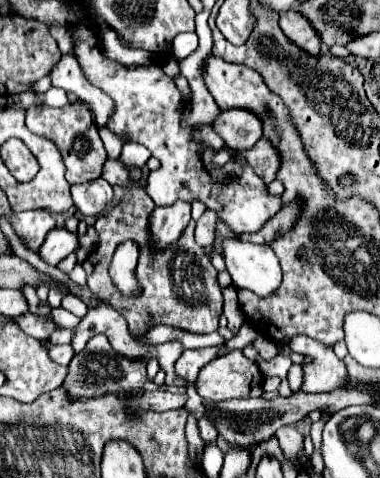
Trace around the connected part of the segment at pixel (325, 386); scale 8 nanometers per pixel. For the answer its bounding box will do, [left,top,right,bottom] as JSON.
[289,334,347,392]

